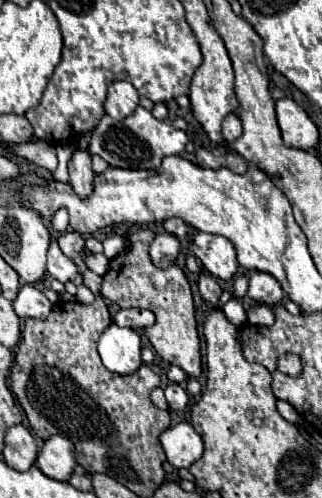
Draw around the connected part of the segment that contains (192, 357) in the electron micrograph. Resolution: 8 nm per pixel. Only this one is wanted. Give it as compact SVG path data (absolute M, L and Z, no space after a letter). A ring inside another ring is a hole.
M135 231L129 235L131 249L127 253L121 253L115 257L109 265L107 275L103 277L101 295L113 303L117 303L121 309L149 309L155 315L153 327L145 327L143 333L157 351L157 355L169 363L181 367L189 377L201 375L200 339L195 323L195 307L193 307L193 295L191 287L187 283L185 273L171 265L169 269L159 269L149 259L149 243L153 241L155 233Z

